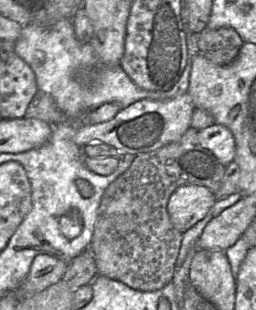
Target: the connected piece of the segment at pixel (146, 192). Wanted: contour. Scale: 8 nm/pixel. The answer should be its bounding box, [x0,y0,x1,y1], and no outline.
[88,128,226,292]

